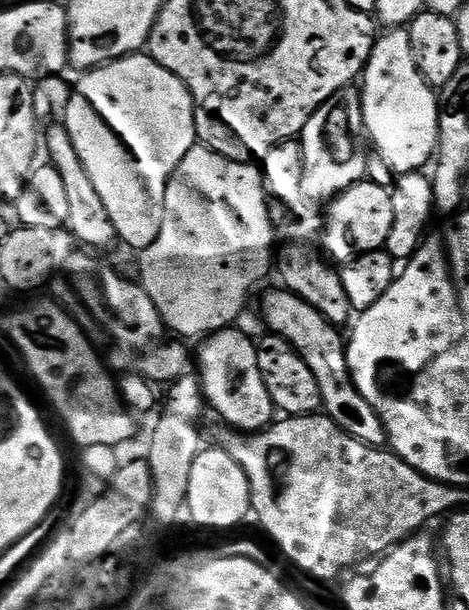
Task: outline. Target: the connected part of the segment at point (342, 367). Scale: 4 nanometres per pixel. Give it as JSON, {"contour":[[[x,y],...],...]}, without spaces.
{"contour":[[[285,288],[270,290],[262,298],[262,314],[266,317],[266,330],[269,333],[280,336],[292,344],[292,348],[312,368],[312,374],[316,376],[316,384],[320,384],[320,396],[322,397],[322,410],[326,417],[331,418],[335,424],[348,436],[360,440],[369,446],[379,448],[387,445],[386,429],[372,404],[360,396],[360,388],[352,380],[352,372],[348,368],[348,356],[346,355],[347,339],[342,338],[343,331],[332,325],[312,304],[308,304],[303,298],[297,298]]]}

